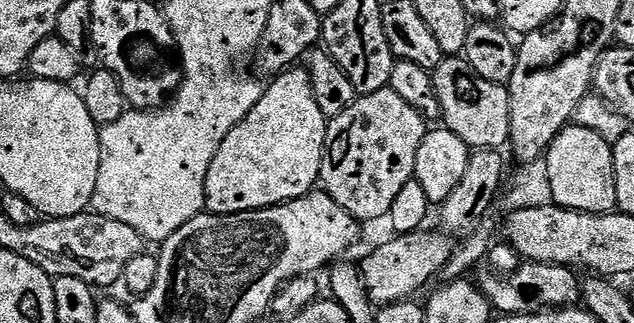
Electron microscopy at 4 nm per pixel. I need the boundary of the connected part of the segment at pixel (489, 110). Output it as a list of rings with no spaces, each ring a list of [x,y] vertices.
[[[449,56],[432,72],[434,90],[438,94],[443,127],[449,128],[473,150],[500,150],[512,135],[512,115],[507,87],[486,82],[460,56]]]

